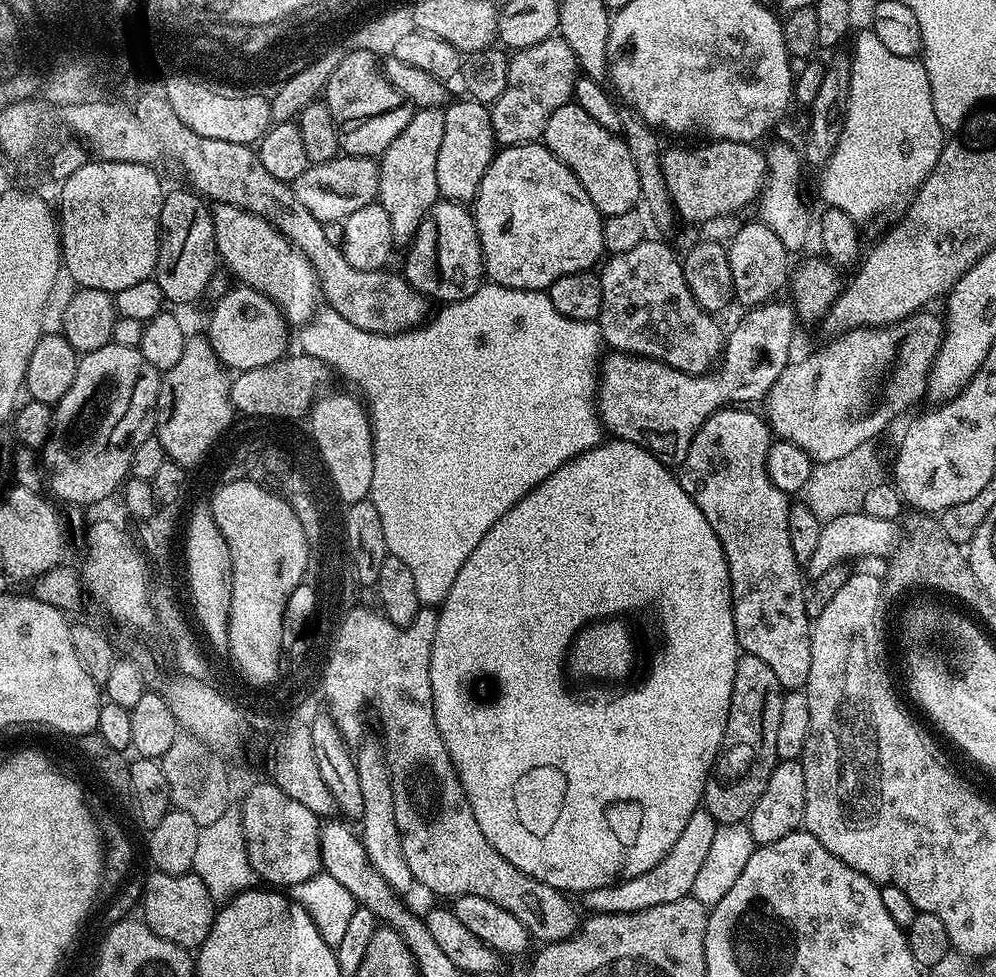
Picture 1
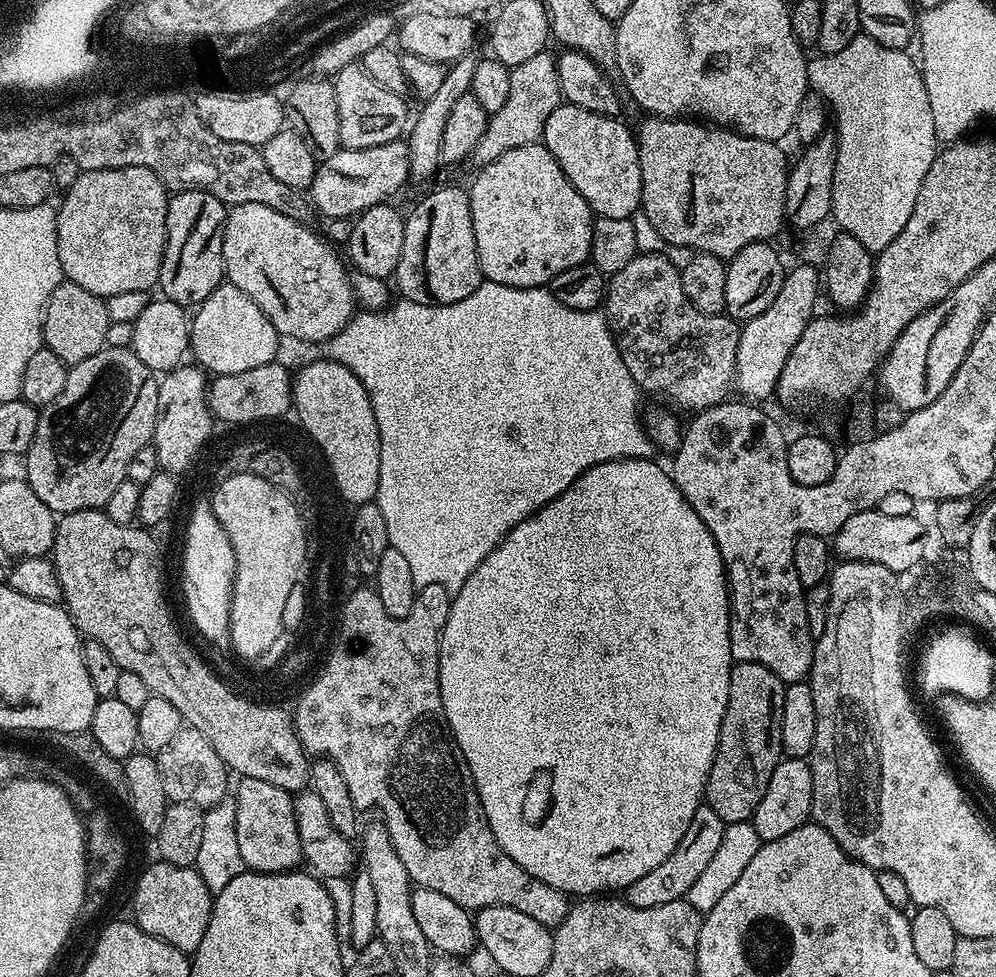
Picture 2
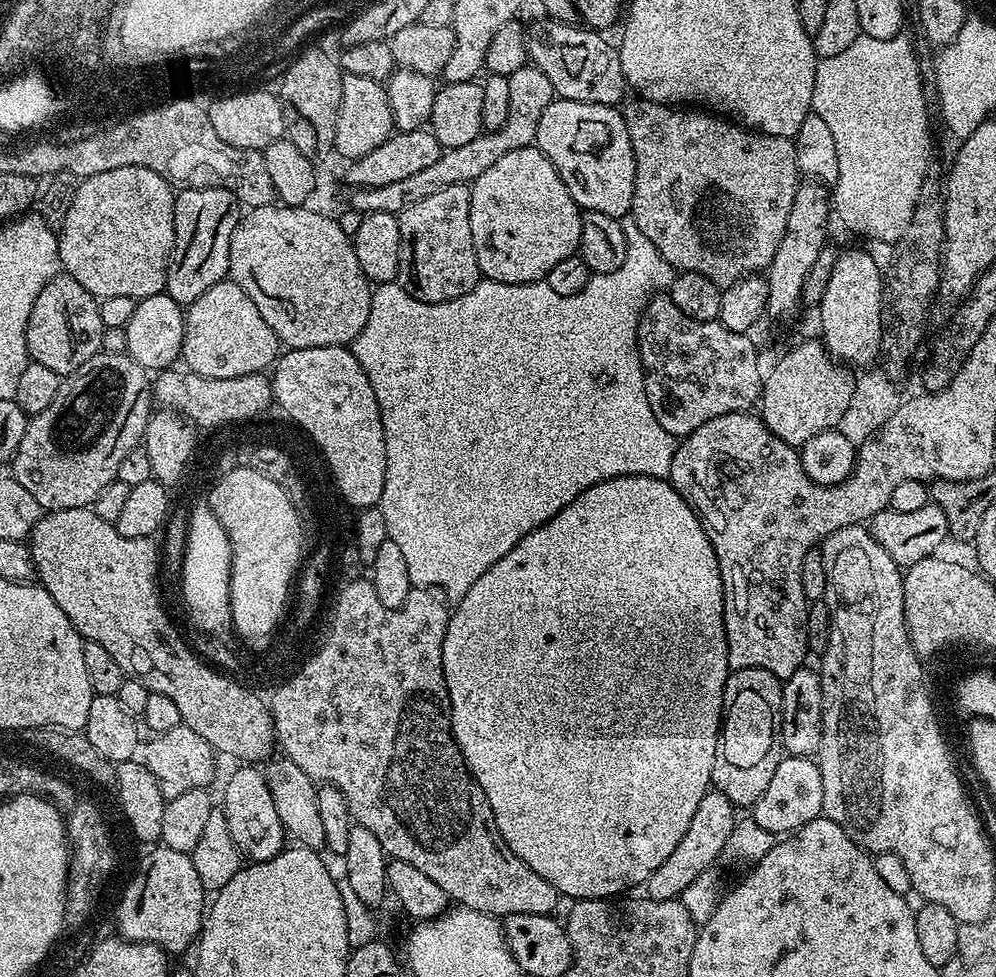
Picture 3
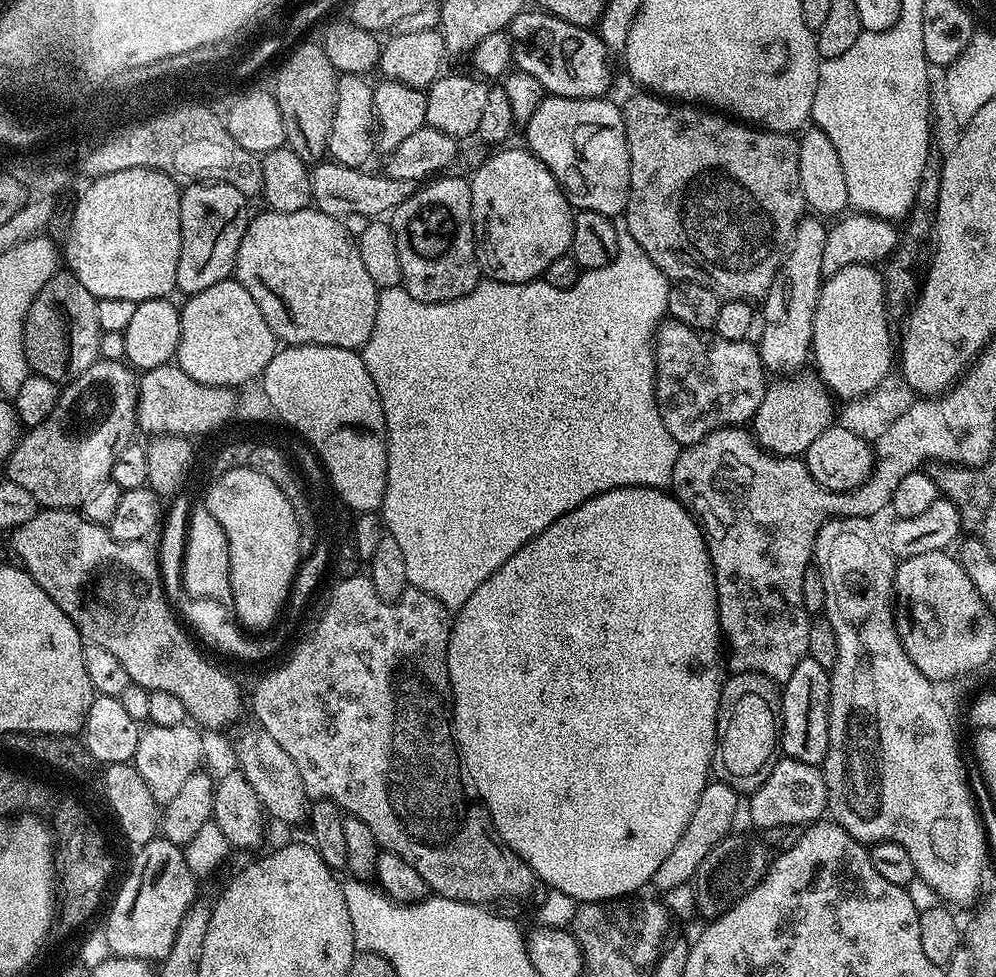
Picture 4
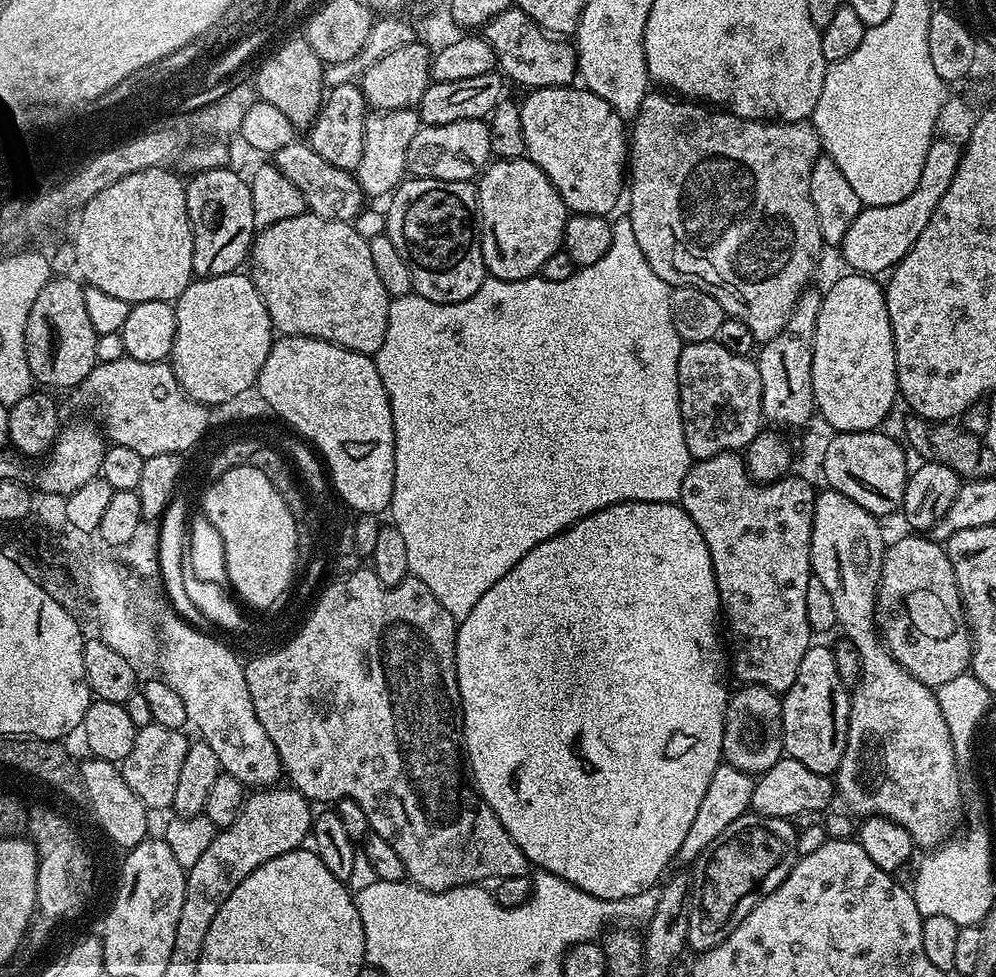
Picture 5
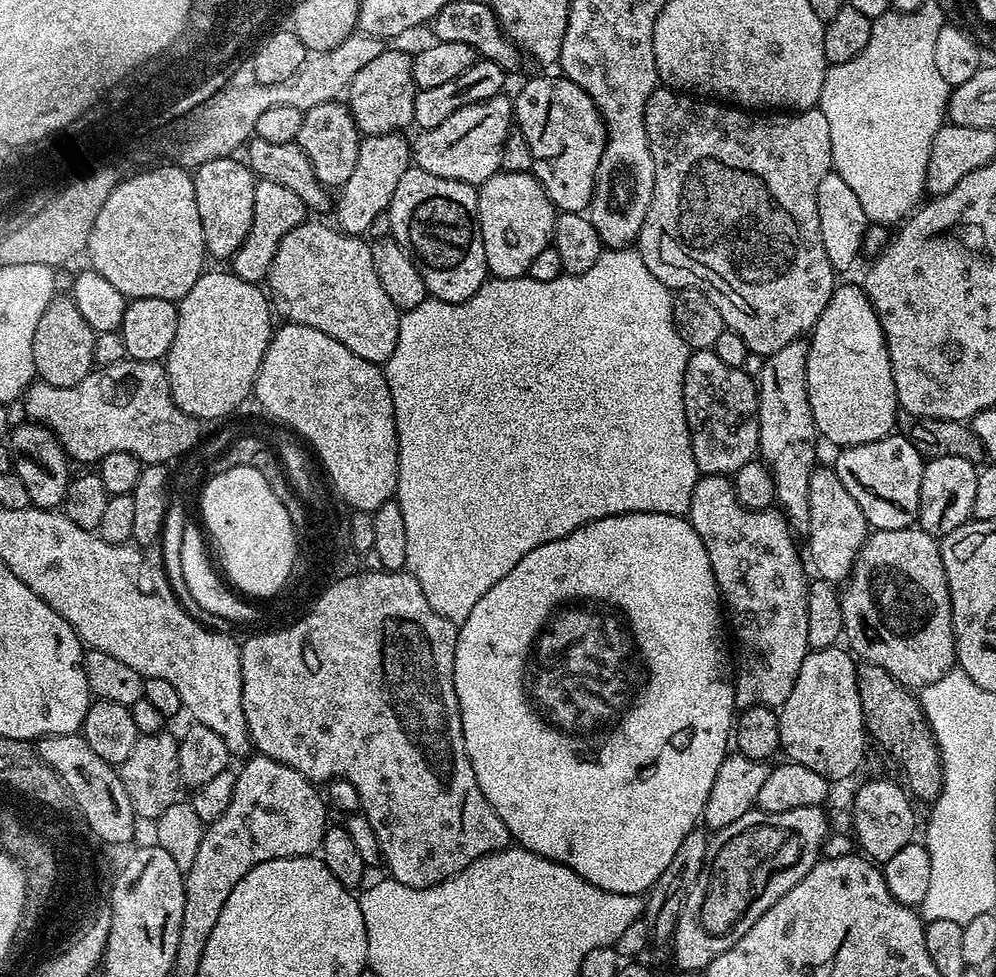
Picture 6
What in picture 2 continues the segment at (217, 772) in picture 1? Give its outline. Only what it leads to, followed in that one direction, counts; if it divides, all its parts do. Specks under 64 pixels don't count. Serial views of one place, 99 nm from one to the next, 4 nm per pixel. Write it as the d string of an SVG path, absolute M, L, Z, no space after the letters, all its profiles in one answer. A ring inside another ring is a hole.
M183 727L174 734L174 739L167 746L162 746L160 752L155 753L156 761L162 774L162 786L166 786L166 794L173 804L192 804L195 808L207 810L229 795L228 776L230 770L218 758L214 746L198 734L198 730Z

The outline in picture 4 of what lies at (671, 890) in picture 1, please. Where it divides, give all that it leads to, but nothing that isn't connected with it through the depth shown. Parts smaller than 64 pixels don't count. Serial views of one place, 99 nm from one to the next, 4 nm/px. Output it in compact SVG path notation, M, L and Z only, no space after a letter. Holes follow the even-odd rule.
M710 782L702 790L702 798L698 802L698 810L694 810L694 818L690 818L690 826L682 833L678 846L674 846L673 852L663 860L662 866L654 870L652 884L660 887L661 893L674 890L674 886L682 886L695 881L698 866L702 866L702 858L722 842L733 831L732 823L736 815L742 812L742 796L736 789L728 784Z

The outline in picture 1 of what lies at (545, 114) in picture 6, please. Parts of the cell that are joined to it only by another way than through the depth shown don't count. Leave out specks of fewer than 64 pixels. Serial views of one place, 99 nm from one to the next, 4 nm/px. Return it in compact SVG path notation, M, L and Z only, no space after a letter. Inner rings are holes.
M574 102L558 106L550 114L550 122L546 122L542 143L582 182L582 190L590 194L590 202L594 202L601 216L626 214L641 203L638 170L630 150L616 132L598 126L582 106Z

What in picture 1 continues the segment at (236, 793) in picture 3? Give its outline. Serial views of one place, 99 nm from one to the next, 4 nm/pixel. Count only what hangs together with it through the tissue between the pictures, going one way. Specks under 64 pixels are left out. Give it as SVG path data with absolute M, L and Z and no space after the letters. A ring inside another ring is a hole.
M256 784L239 805L244 831L244 849L253 873L265 885L280 890L291 889L293 884L306 882L306 878L321 871L320 826L321 821L302 802L294 802L277 784Z

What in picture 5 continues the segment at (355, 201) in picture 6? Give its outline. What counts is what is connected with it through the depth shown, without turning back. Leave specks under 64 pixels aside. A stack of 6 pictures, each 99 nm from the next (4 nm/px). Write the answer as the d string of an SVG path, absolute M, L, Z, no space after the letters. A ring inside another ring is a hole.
M399 108L385 112L369 111L362 146L362 162L358 162L354 169L354 175L365 197L387 197L395 192L406 176L406 150L421 126L420 113L416 108Z

